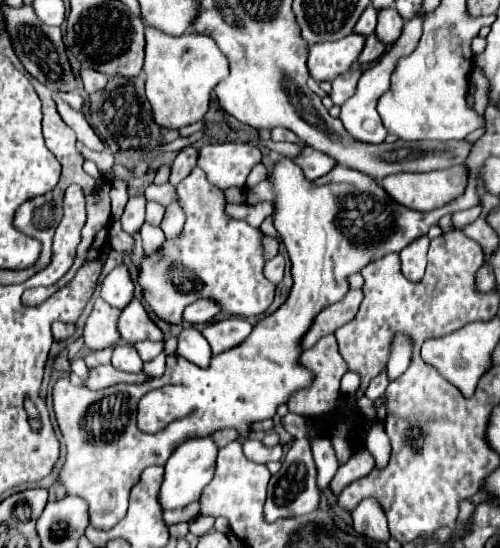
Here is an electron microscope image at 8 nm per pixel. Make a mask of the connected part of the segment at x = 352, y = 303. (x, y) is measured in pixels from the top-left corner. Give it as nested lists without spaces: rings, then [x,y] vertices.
[[[350,289],[344,295],[344,299],[328,305],[328,307],[324,307],[316,315],[310,331],[304,335],[302,349],[312,347],[320,337],[334,333],[336,329],[340,329],[342,325],[346,325],[348,321],[352,321],[356,317],[356,313],[358,313],[360,303],[362,303],[362,291],[360,289]]]

